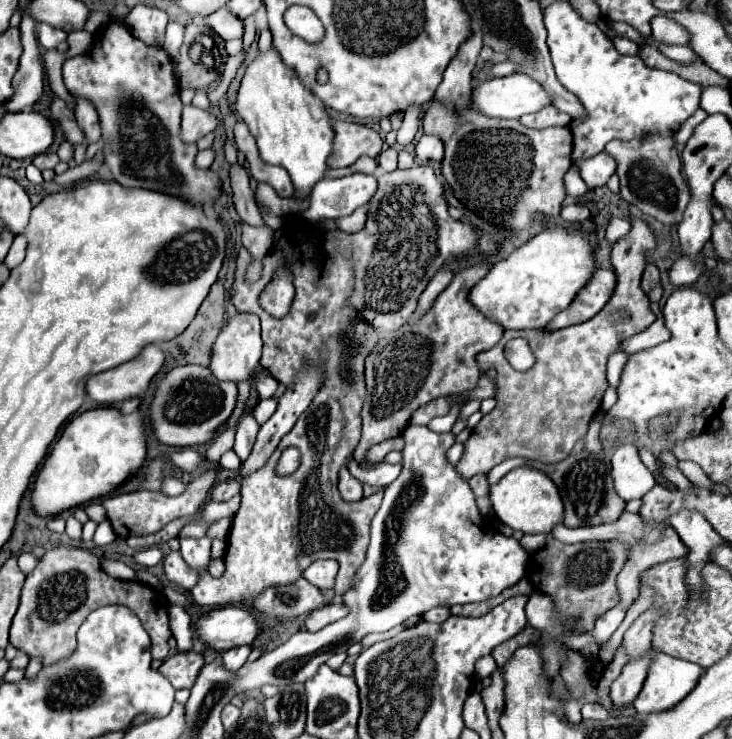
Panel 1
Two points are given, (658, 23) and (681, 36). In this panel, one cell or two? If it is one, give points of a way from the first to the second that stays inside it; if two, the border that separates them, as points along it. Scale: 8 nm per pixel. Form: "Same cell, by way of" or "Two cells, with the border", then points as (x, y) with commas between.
Same cell, by way of (669, 24)

